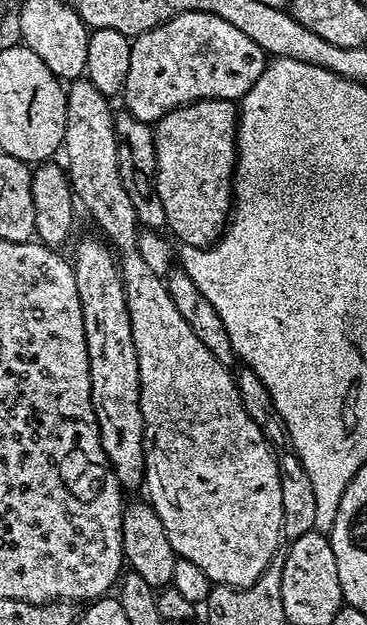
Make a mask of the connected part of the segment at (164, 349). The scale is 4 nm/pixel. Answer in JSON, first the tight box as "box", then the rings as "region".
{"box":[64,78,284,588],"region":[[[79,78],[66,88],[66,129],[64,130],[64,156],[66,152],[65,167],[68,169],[70,185],[77,203],[86,207],[88,215],[94,219],[94,224],[103,232],[101,235],[109,240],[113,249],[120,257],[120,271],[122,273],[122,285],[126,287],[126,301],[128,302],[128,314],[132,322],[132,342],[136,346],[136,358],[138,359],[138,373],[140,374],[140,414],[144,414],[144,454],[146,455],[146,479],[144,481],[144,492],[148,497],[148,503],[156,510],[160,522],[164,522],[164,534],[168,534],[168,542],[172,542],[172,550],[179,560],[193,562],[208,574],[211,585],[227,584],[233,588],[247,588],[264,574],[268,562],[280,550],[278,543],[283,543],[284,533],[282,530],[282,495],[280,494],[280,470],[278,469],[278,456],[270,449],[270,444],[266,441],[266,436],[262,433],[262,428],[250,417],[251,409],[240,398],[238,385],[231,369],[227,365],[221,364],[192,334],[192,326],[176,310],[176,302],[172,302],[172,294],[168,294],[166,281],[159,273],[150,269],[148,263],[144,262],[142,251],[139,248],[140,225],[136,218],[136,210],[132,210],[132,201],[128,199],[128,194],[124,191],[124,182],[120,182],[120,170],[116,162],[116,134],[114,133],[115,109],[110,109],[111,101],[92,82],[85,78]]]}

